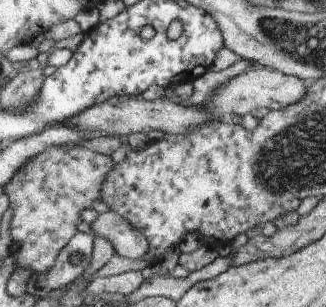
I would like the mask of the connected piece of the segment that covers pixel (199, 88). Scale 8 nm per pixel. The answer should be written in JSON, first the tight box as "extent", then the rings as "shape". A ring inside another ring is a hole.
{"extent":[167,58,255,107],"shape":[[[240,58],[233,66],[225,70],[219,72],[209,70],[202,77],[194,80],[195,92],[192,93],[187,100],[182,100],[175,94],[167,98],[167,101],[173,102],[173,104],[179,104],[179,106],[198,107],[200,104],[203,104],[221,84],[226,83],[236,76],[240,76],[240,74],[243,74],[245,70],[249,68],[249,64],[253,63],[255,62],[248,62],[247,59]]]}

